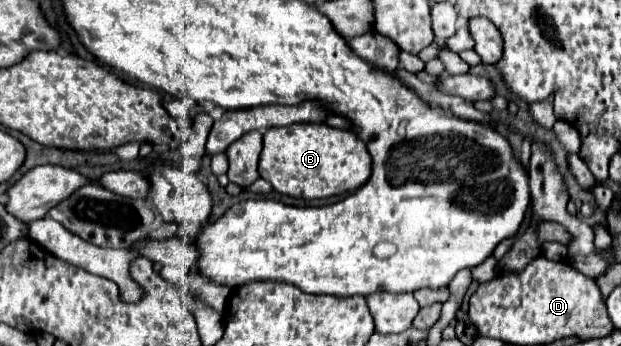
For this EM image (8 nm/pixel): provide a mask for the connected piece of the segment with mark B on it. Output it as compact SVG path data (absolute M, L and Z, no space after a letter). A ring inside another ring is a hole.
M292 124L286 128L270 128L264 134L264 148L260 154L260 176L284 196L298 198L300 194L304 200L314 200L354 192L370 178L370 172L372 158L366 150L366 144L352 130L338 130L326 124Z

